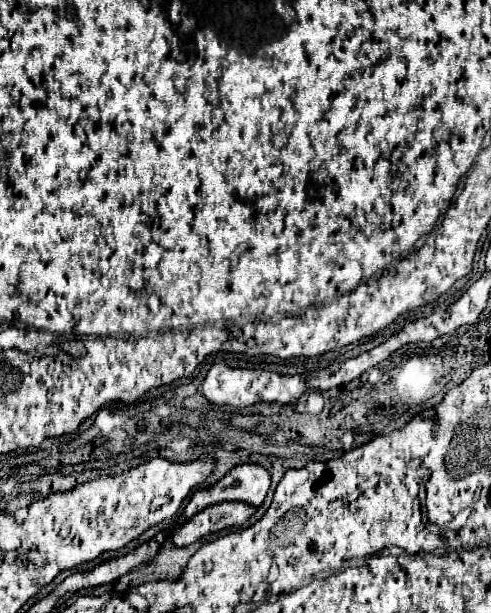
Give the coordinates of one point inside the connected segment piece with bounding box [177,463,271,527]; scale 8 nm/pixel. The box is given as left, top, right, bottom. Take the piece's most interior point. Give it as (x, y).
(247, 482)

